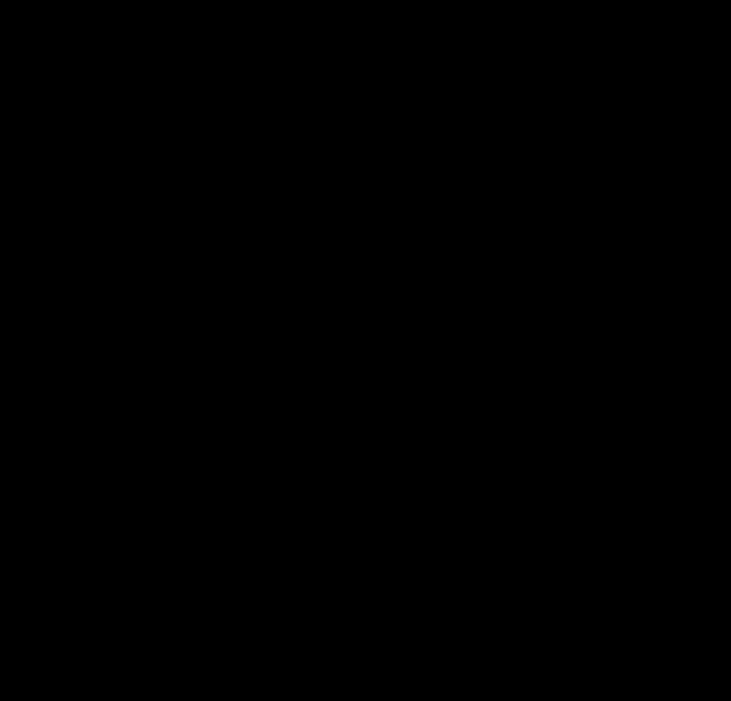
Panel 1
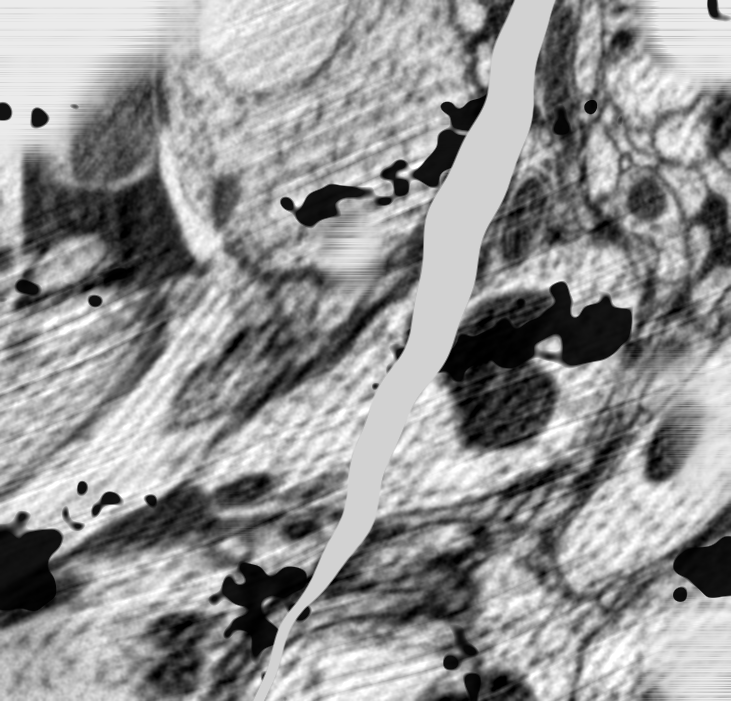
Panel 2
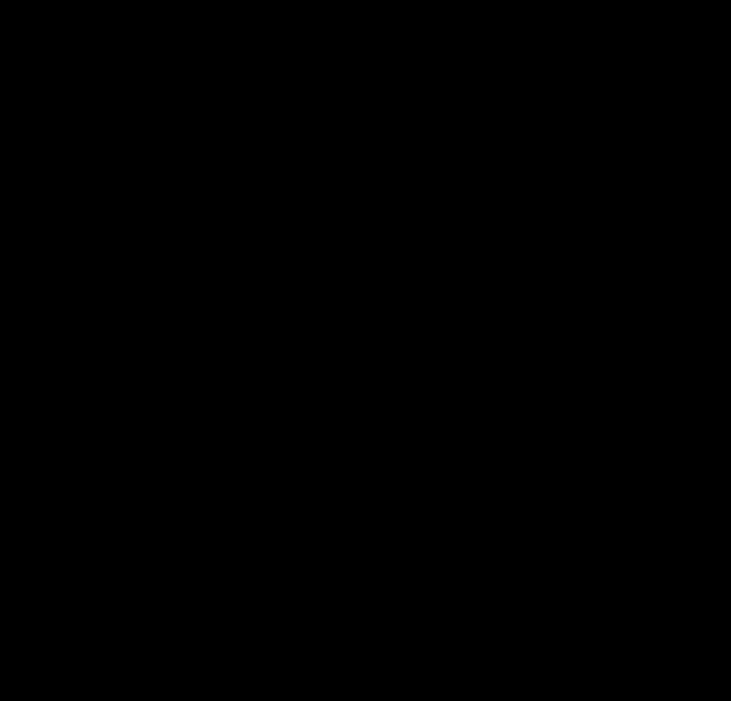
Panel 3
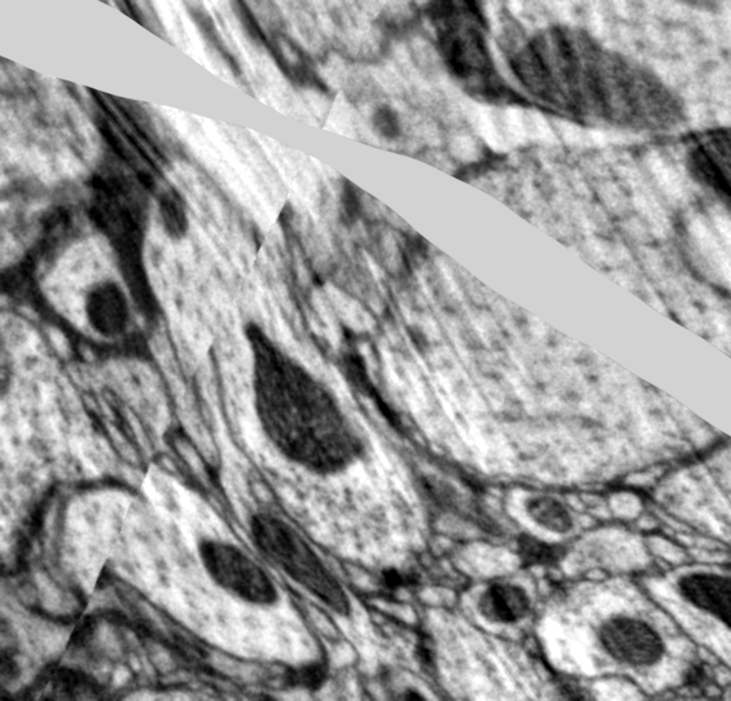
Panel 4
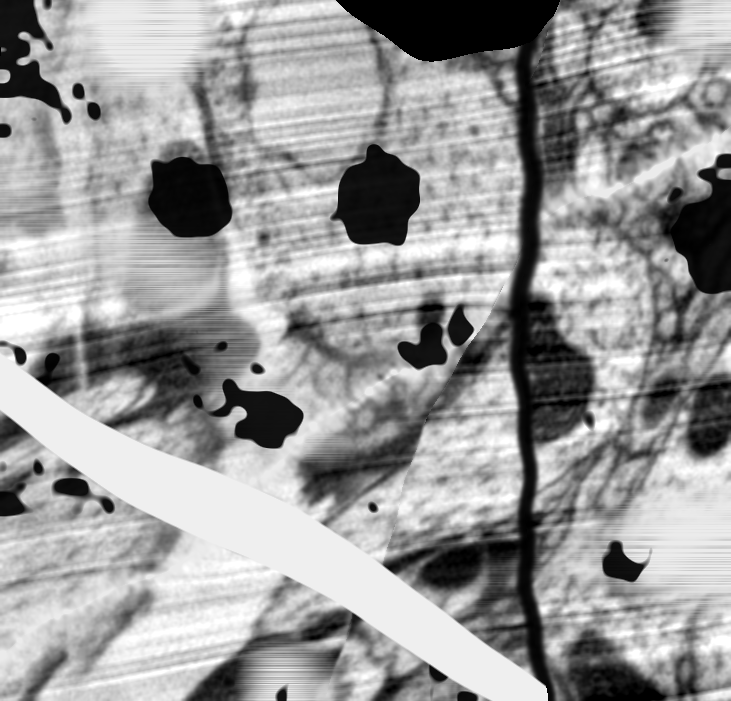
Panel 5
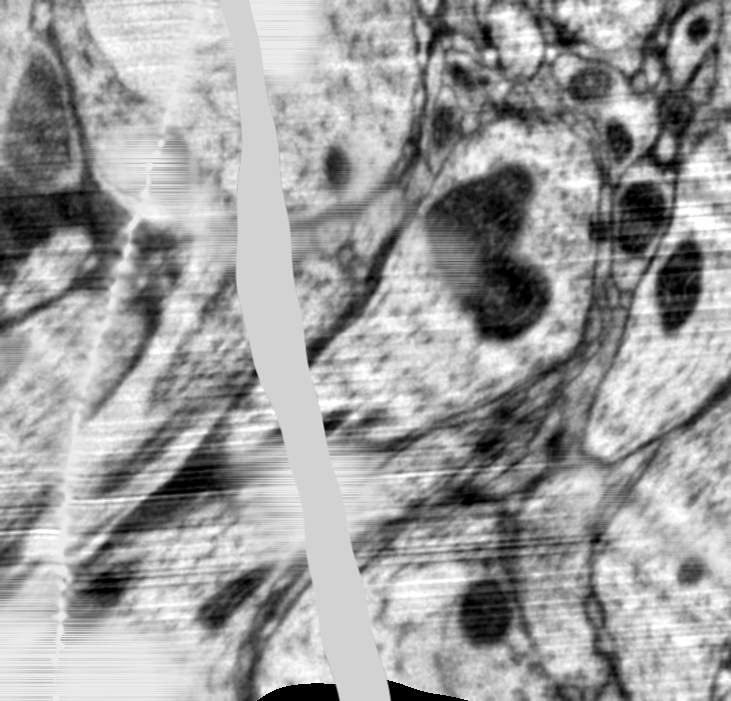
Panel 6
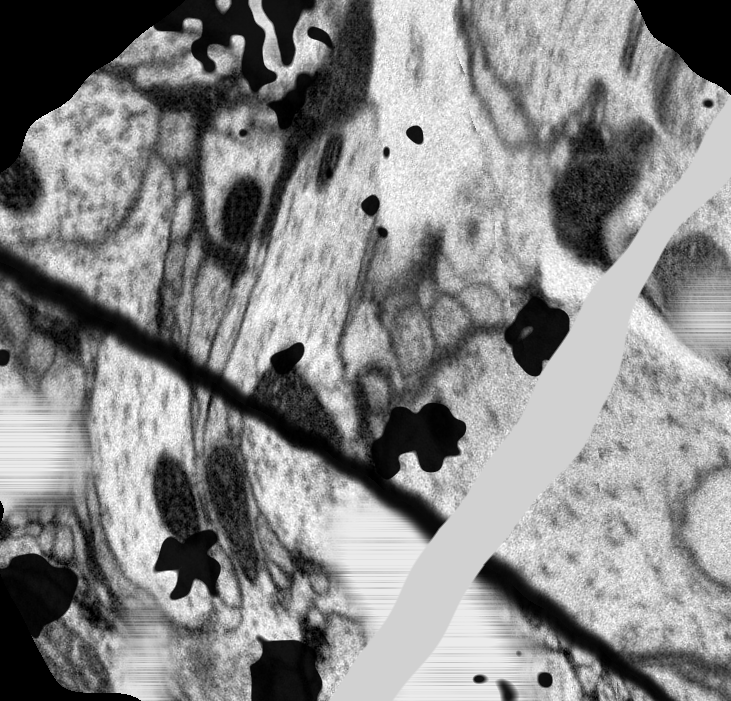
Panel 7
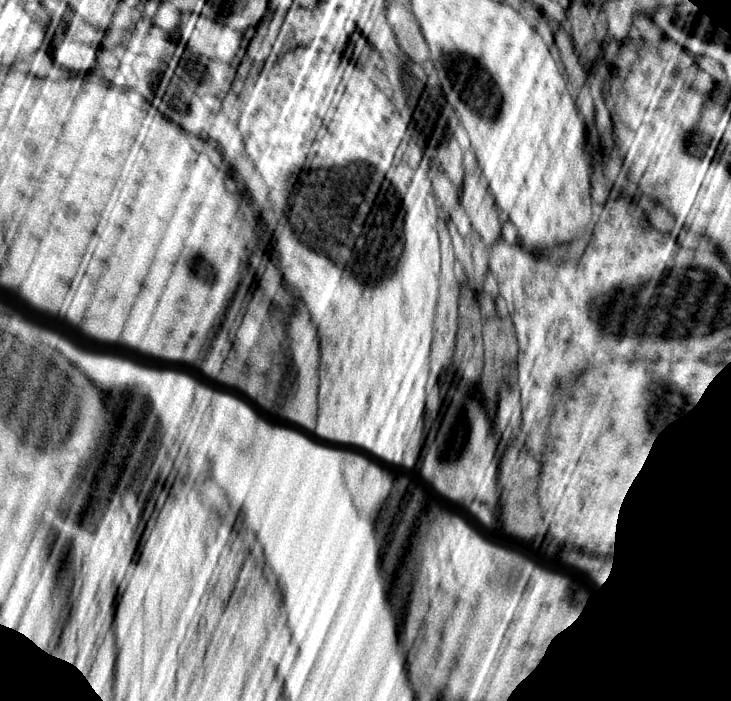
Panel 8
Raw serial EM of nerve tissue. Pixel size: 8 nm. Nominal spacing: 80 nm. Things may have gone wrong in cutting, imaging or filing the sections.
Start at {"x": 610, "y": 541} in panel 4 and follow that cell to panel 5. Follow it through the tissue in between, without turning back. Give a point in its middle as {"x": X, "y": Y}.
{"x": 572, "y": 40}

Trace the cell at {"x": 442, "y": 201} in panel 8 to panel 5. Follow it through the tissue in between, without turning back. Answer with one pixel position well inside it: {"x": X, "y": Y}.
{"x": 622, "y": 661}

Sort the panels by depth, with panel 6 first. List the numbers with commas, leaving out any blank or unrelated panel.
6, 2, 5, 8, 7, 4

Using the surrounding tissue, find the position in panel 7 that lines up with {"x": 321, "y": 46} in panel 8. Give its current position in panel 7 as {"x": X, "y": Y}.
{"x": 314, "y": 582}

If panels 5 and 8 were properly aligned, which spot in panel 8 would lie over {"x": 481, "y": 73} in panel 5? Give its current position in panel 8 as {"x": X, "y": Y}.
{"x": 8, "y": 73}

